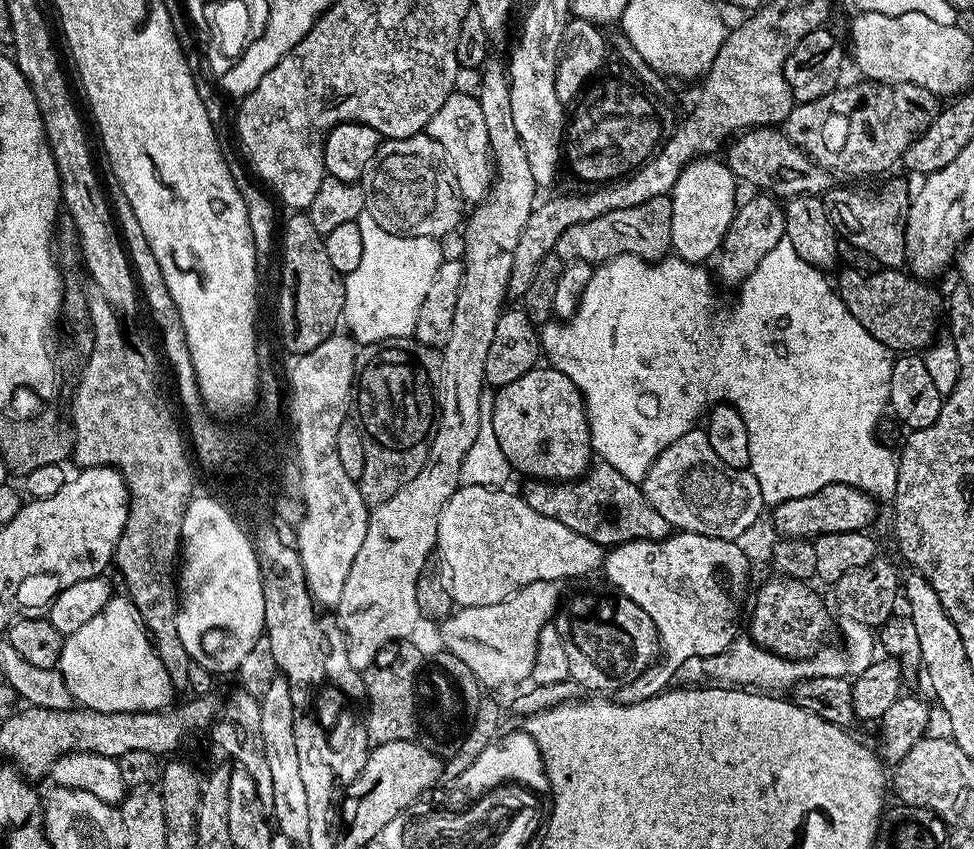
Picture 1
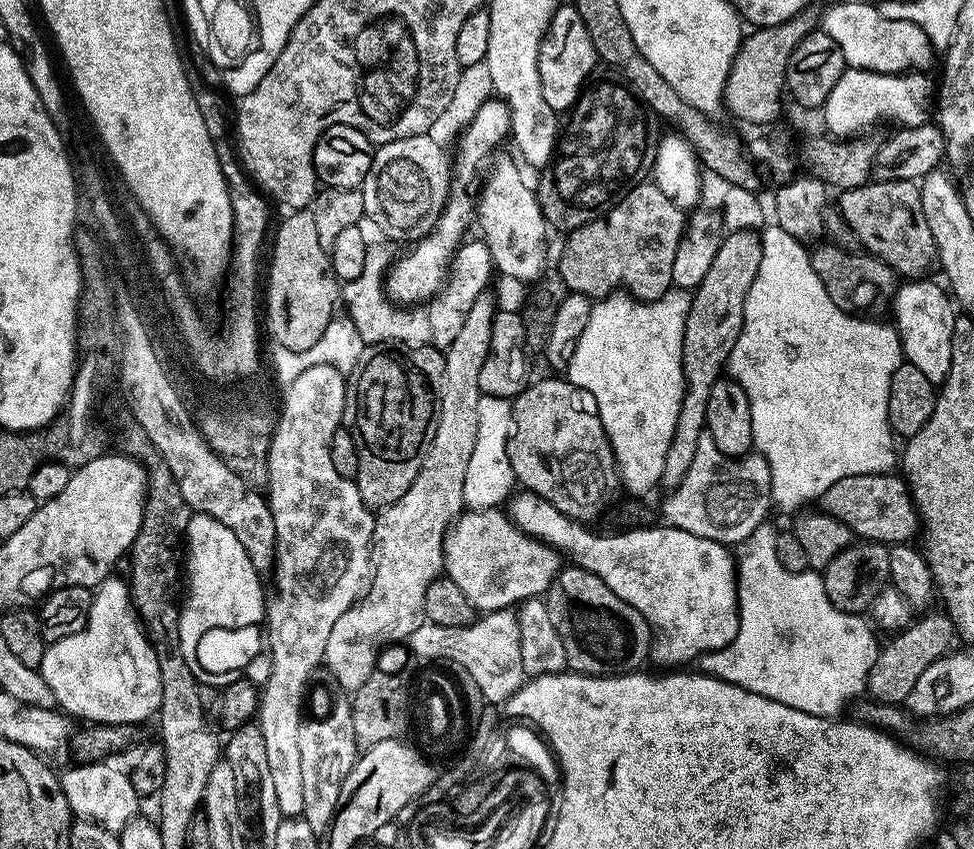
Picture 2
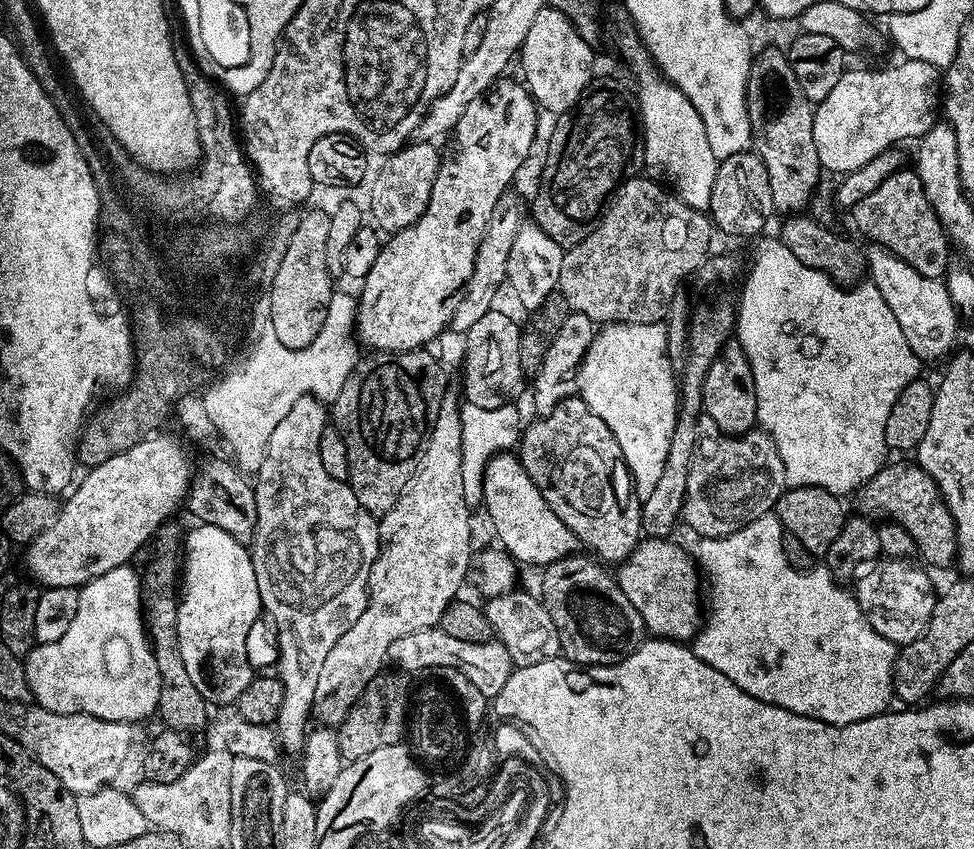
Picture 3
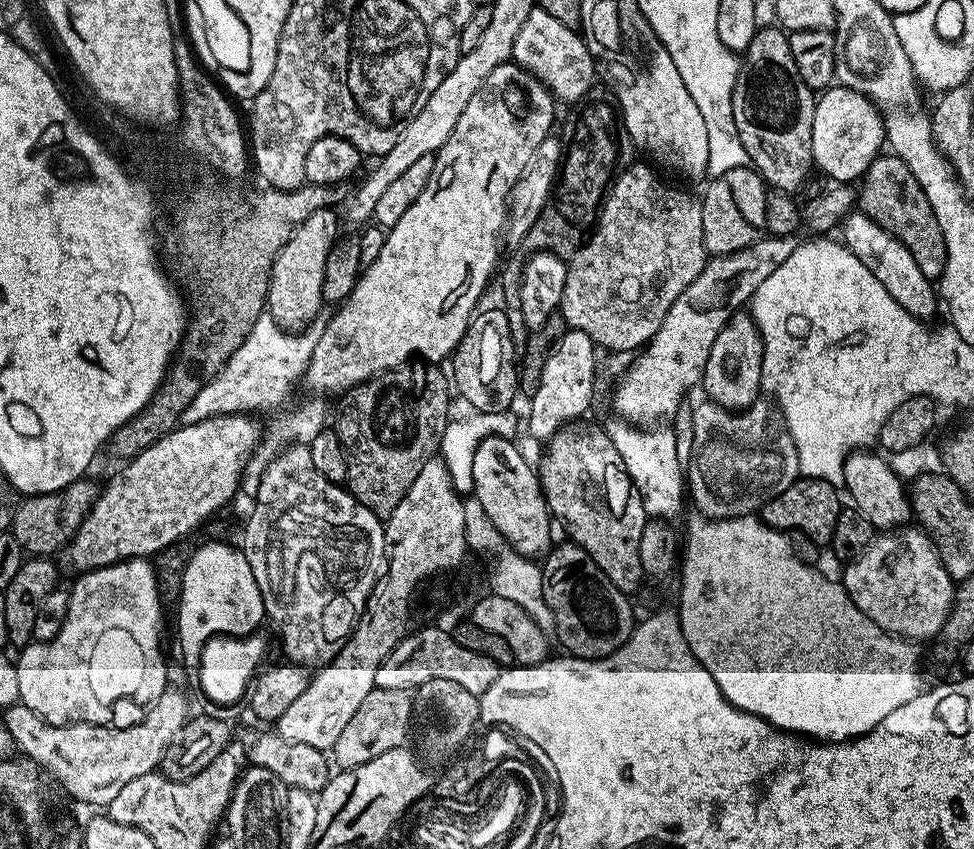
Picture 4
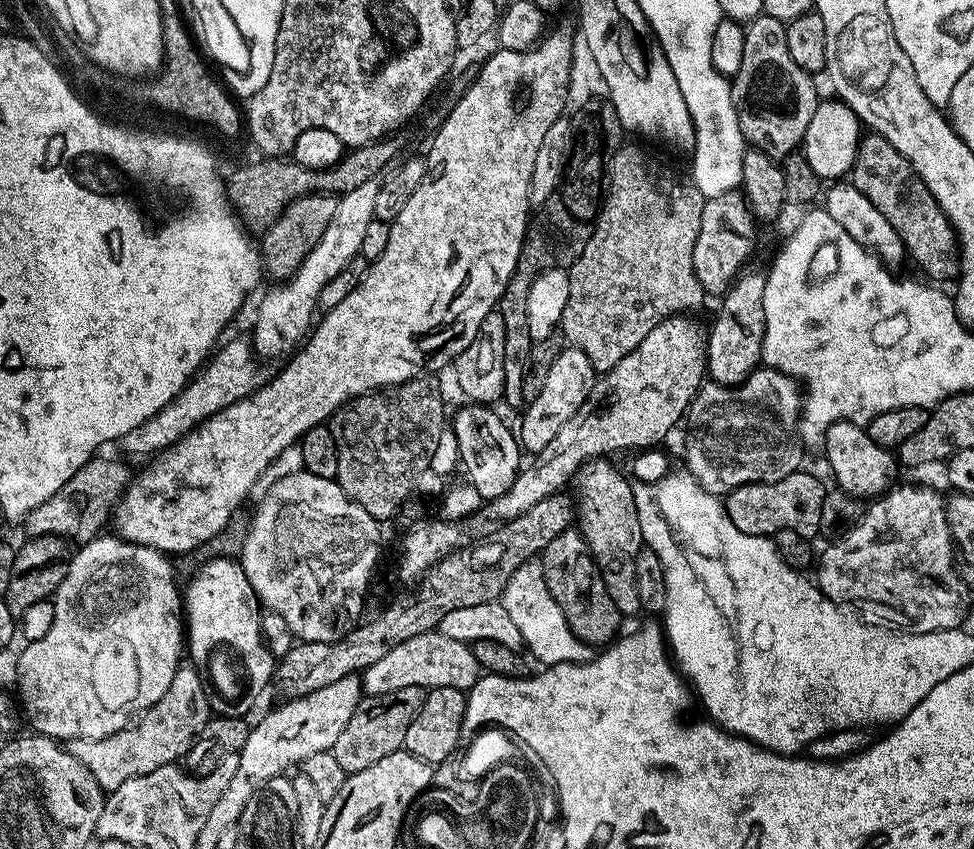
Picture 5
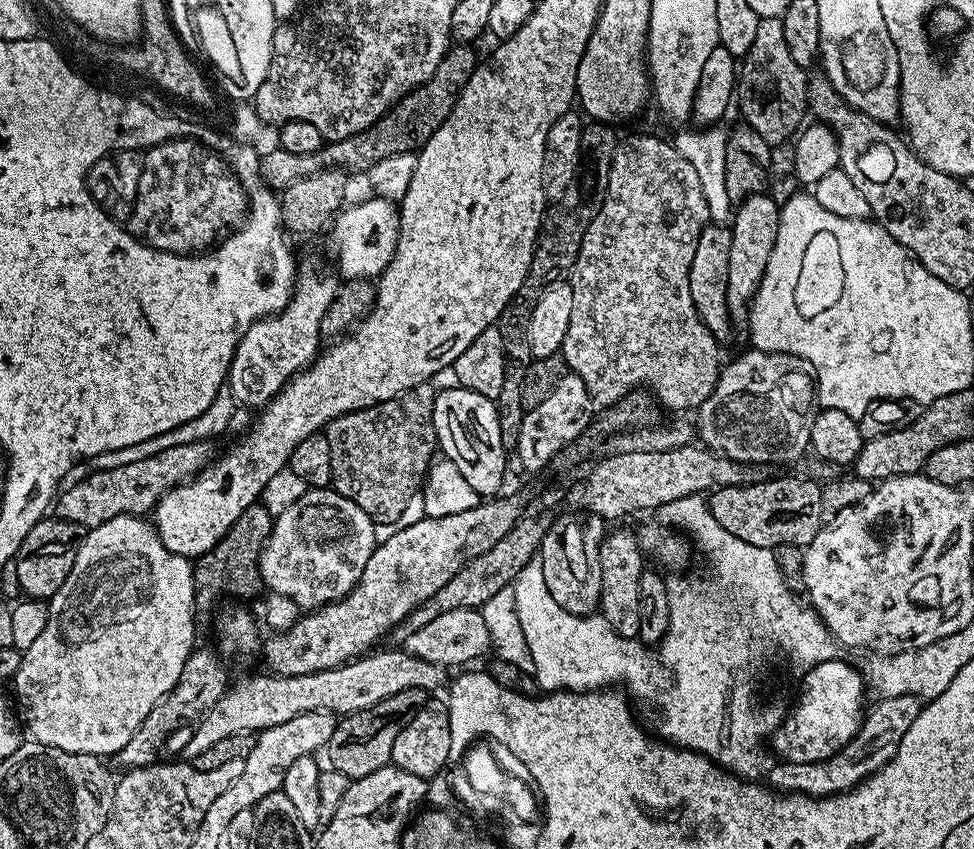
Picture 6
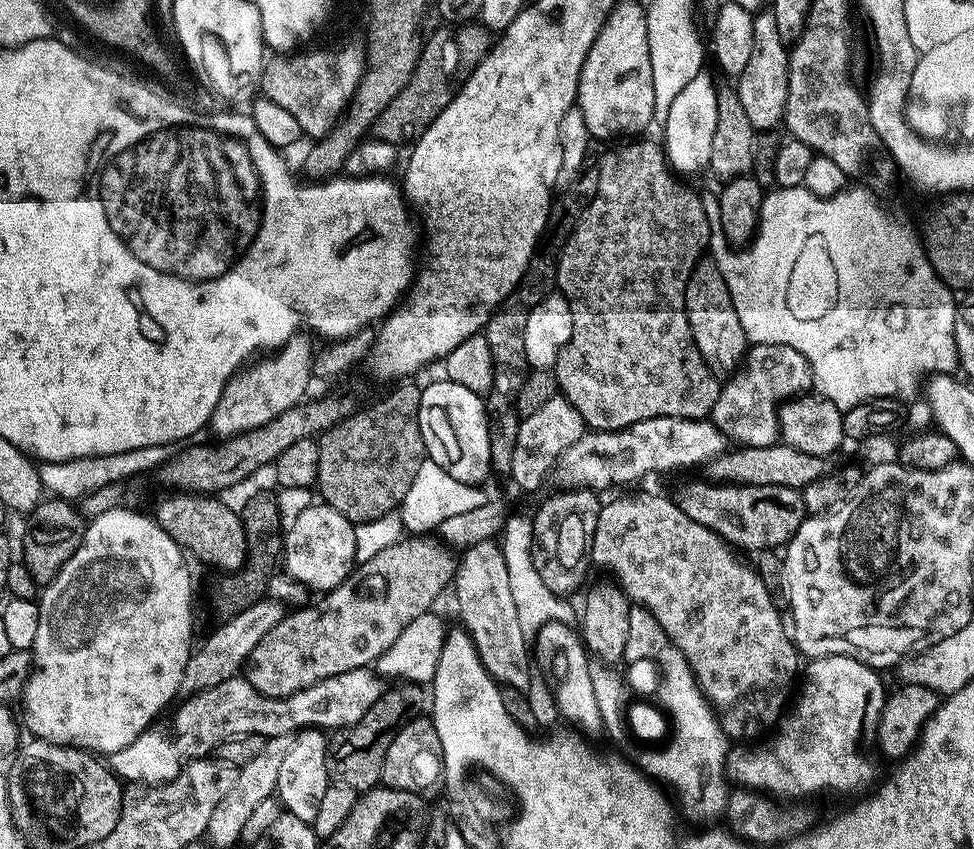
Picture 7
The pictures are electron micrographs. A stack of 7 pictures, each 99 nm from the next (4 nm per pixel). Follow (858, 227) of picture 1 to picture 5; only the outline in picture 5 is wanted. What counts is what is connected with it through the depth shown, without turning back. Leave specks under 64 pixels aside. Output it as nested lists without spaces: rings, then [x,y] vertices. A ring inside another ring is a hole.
[[[868,134],[861,139],[856,163],[850,173],[850,182],[859,192],[866,194],[866,198],[870,198],[870,202],[874,202],[874,206],[878,206],[879,212],[886,217],[886,222],[890,222],[890,226],[894,226],[898,238],[902,238],[905,253],[929,276],[925,276],[929,281],[940,282],[936,280],[948,279],[951,281],[957,275],[958,245],[955,232],[948,225],[948,220],[942,214],[934,194],[930,194],[930,190],[926,190],[922,178],[918,178],[918,174],[912,169],[910,162],[906,158],[902,158],[902,154],[898,154],[898,150],[894,150],[894,146],[890,146],[890,142],[886,142],[886,138]]]

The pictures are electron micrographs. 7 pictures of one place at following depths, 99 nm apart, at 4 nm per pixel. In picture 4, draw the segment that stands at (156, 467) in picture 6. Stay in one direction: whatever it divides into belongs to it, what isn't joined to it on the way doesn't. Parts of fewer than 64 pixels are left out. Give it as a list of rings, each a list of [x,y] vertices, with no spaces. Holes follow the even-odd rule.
[[[81,478],[70,482],[70,486],[66,486],[61,492],[21,499],[20,507],[16,509],[12,519],[10,533],[21,544],[25,553],[36,558],[48,558],[67,545],[87,518],[98,495],[98,484],[88,479]]]

